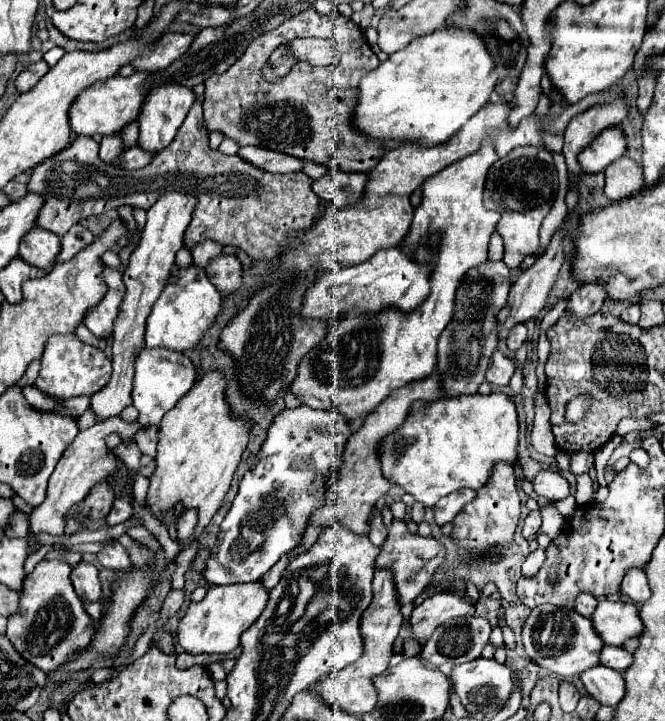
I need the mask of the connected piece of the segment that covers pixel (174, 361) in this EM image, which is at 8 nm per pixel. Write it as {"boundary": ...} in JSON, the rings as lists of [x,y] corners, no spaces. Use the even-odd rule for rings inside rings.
{"boundary":[[[143,346],[135,358],[135,382],[133,382],[133,404],[139,410],[139,424],[159,426],[161,418],[193,388],[195,368],[191,360],[167,348],[147,348]]]}

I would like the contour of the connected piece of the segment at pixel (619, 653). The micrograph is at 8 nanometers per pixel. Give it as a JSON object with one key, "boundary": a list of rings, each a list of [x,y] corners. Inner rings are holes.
{"boundary":[[[603,646],[601,654],[599,654],[599,664],[613,668],[617,672],[627,670],[627,666],[631,666],[631,662],[633,662],[631,654],[625,652],[623,648],[617,648],[617,646]]]}

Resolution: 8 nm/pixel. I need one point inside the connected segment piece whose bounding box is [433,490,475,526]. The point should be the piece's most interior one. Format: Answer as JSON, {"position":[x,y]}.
{"position":[444,511]}

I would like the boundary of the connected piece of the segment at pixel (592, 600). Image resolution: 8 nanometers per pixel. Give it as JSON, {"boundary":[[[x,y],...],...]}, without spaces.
{"boundary":[[[581,592],[577,598],[575,598],[575,612],[583,614],[585,618],[591,618],[593,610],[597,606],[597,598],[593,594],[587,594],[587,592]]]}

